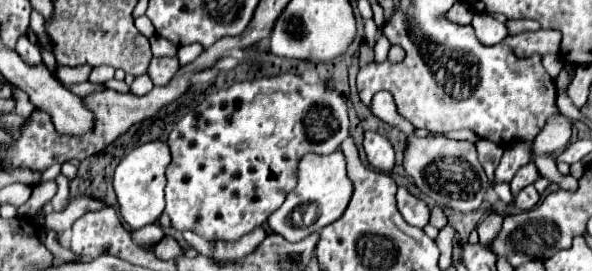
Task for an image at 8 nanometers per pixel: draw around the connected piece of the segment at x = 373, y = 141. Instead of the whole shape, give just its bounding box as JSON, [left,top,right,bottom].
[363,131,395,173]

